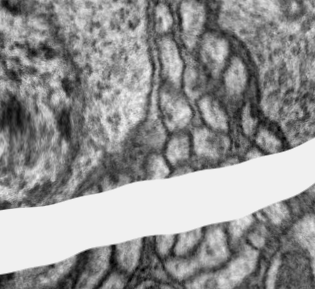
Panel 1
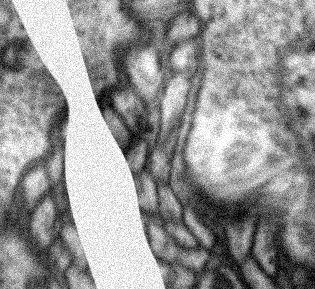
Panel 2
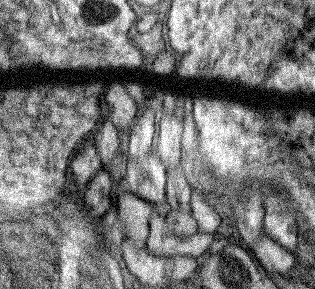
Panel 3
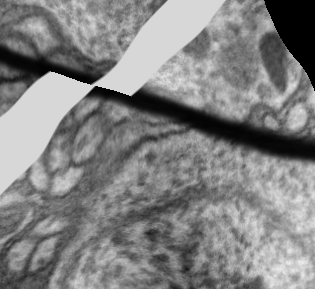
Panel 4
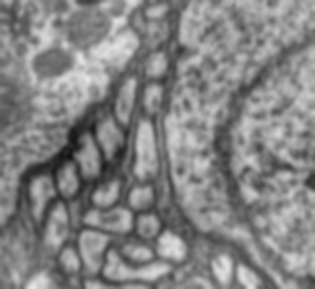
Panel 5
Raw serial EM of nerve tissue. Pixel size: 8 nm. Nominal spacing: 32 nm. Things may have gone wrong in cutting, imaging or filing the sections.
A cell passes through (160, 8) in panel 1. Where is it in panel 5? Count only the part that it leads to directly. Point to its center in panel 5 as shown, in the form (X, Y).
(152, 95)

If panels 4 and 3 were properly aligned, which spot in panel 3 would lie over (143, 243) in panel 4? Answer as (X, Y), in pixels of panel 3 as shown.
(300, 124)

